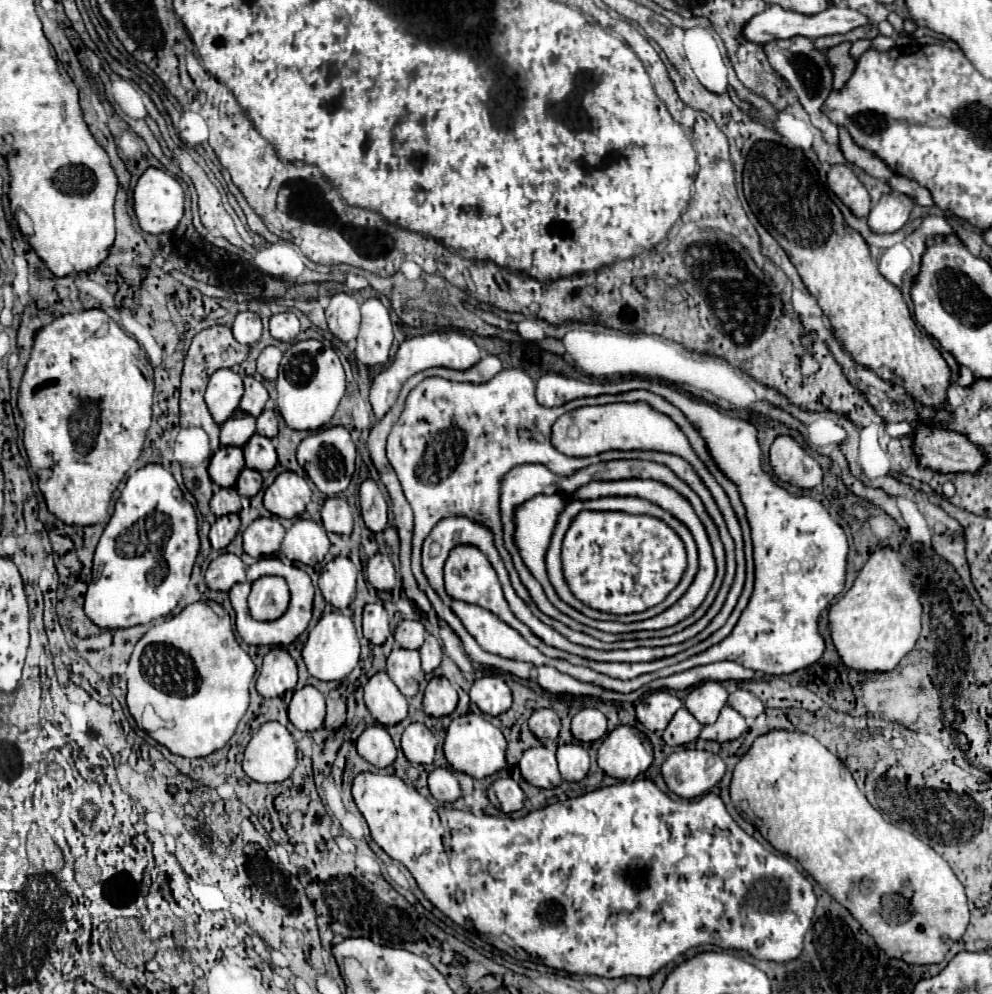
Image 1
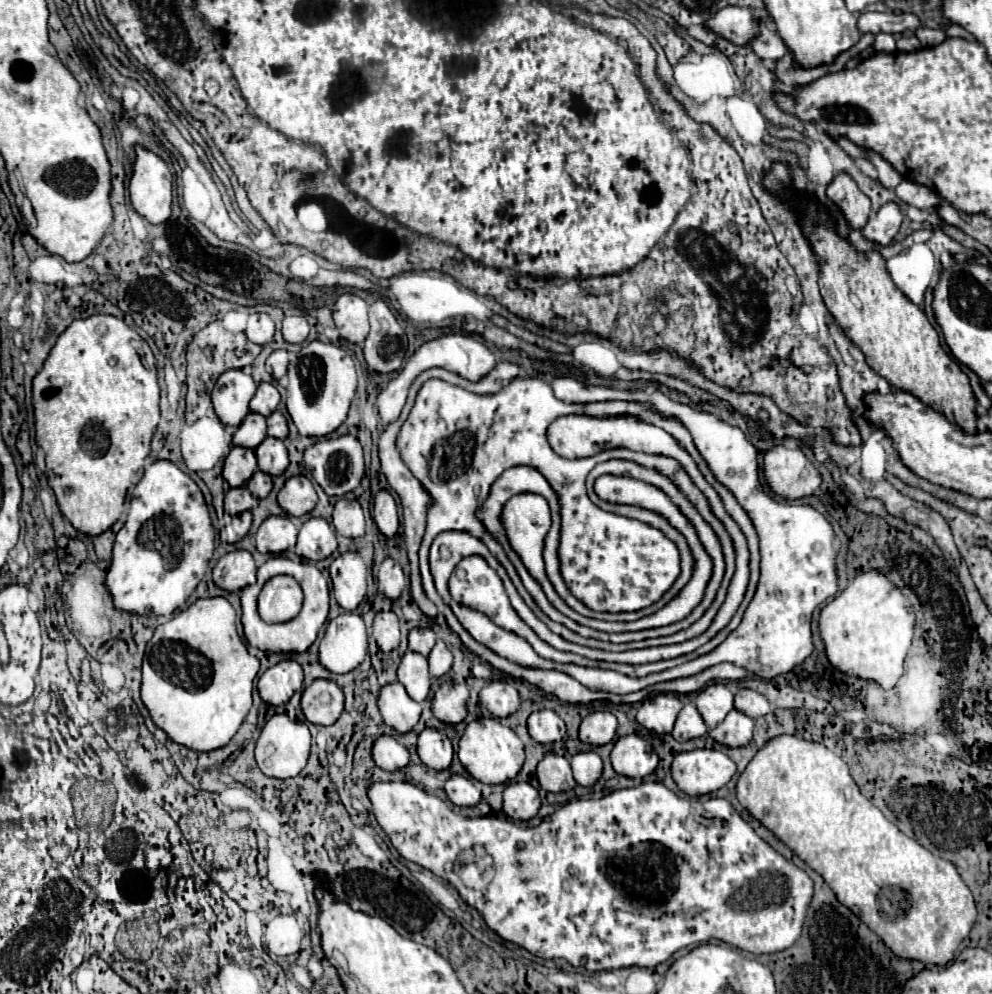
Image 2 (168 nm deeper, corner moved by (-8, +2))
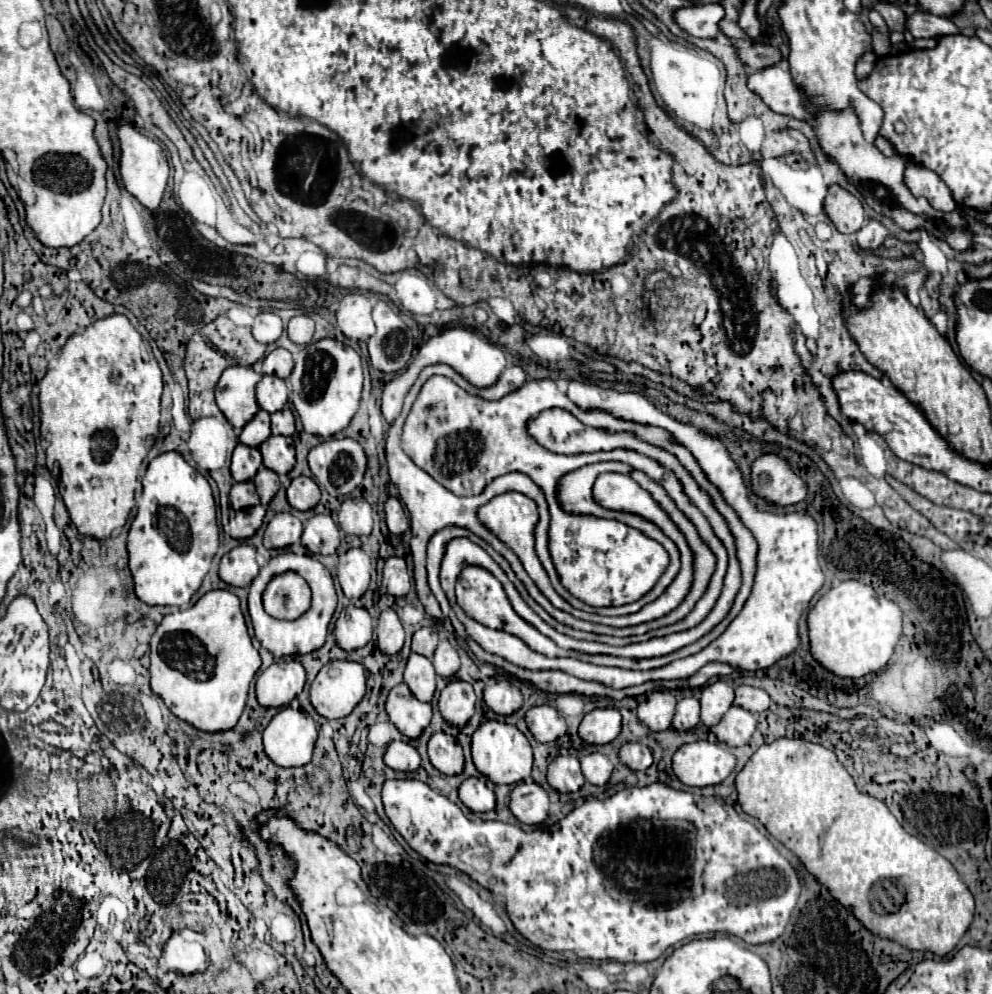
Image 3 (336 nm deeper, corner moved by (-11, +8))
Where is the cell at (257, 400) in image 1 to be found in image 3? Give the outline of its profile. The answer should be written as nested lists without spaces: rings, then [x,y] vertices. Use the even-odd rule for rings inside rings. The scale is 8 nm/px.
[[[263,375],[257,383],[257,403],[267,413],[279,411],[287,403],[287,387],[283,379],[273,375]]]

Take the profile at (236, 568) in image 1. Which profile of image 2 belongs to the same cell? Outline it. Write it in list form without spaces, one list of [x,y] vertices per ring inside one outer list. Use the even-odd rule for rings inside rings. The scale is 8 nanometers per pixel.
[[[248,551],[226,553],[214,567],[214,583],[226,591],[240,591],[256,583],[256,565]]]

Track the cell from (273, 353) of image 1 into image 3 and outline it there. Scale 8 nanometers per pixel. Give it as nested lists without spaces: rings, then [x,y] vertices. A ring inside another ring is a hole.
[[[277,347],[273,349],[265,361],[263,361],[263,373],[265,375],[275,375],[275,377],[287,377],[293,369],[293,359],[291,359],[291,353],[283,347]]]

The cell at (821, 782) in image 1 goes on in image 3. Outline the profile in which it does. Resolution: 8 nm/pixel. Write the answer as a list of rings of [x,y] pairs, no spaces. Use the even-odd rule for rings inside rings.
[[[781,737],[761,745],[751,755],[747,765],[737,773],[735,787],[743,811],[757,817],[777,841],[791,849],[807,871],[813,873],[841,905],[851,909],[873,935],[887,937],[911,951],[931,951],[945,957],[969,929],[975,901],[953,863],[909,835],[885,803],[857,791],[853,777],[837,761],[833,751],[805,739]]]

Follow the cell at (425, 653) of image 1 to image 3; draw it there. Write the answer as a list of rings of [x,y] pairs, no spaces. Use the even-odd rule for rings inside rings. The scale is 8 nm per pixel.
[[[447,639],[439,641],[435,655],[433,655],[433,665],[439,677],[451,677],[459,669],[459,655]]]

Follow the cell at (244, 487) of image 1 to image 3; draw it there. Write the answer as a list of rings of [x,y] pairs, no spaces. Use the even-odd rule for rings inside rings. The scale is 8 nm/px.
[[[261,467],[257,471],[257,475],[253,477],[253,483],[257,487],[257,493],[259,493],[263,505],[267,505],[273,499],[273,495],[277,493],[277,489],[279,489],[277,473],[273,473],[271,469],[265,469],[265,467]]]

